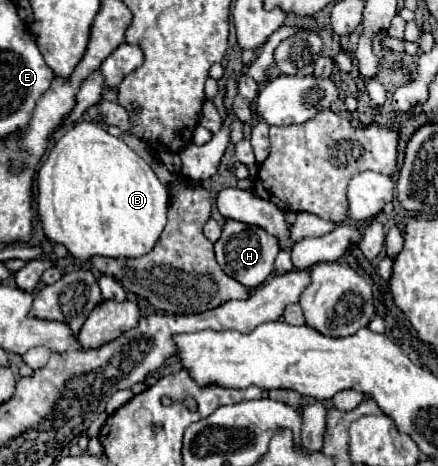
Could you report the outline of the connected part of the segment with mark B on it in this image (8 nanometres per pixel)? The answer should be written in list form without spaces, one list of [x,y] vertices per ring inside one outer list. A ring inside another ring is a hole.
[[[78,121],[68,127],[62,137],[50,149],[44,165],[38,171],[38,219],[44,235],[52,243],[60,243],[74,259],[90,261],[92,257],[108,259],[134,259],[150,253],[166,225],[168,191],[150,169],[150,165],[138,157],[122,139],[112,137],[102,125],[92,121]]]

